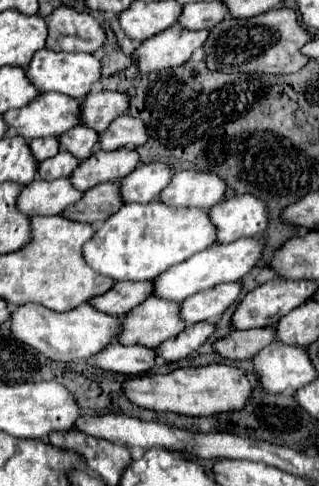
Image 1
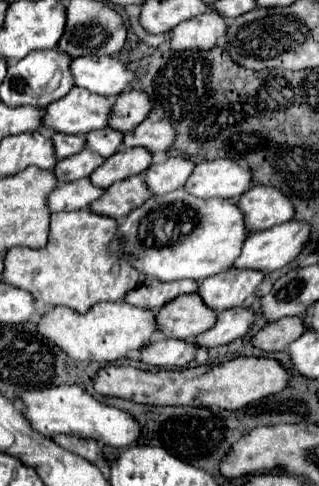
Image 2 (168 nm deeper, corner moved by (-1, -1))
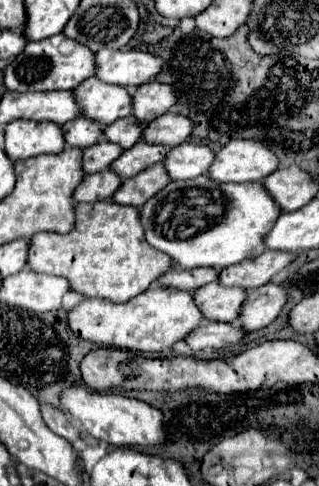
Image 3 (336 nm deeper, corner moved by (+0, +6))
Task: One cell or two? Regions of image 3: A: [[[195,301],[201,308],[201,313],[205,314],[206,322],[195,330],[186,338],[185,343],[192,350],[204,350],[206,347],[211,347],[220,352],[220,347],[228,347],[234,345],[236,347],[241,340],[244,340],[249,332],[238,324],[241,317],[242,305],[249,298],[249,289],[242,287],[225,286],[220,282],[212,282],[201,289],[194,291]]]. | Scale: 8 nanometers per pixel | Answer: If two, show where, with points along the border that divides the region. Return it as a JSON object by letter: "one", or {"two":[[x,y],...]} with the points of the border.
{"A":{"two":[[206,321],[211,319],[237,322]]}}

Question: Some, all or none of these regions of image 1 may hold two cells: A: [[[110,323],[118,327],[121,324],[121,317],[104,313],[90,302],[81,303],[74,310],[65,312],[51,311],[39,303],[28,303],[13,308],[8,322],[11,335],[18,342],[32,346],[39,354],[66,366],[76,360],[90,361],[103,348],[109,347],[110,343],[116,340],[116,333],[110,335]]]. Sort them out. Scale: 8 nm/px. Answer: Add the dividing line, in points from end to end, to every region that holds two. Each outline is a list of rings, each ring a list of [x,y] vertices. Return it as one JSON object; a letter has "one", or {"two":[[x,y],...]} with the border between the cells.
{"A":"one"}

